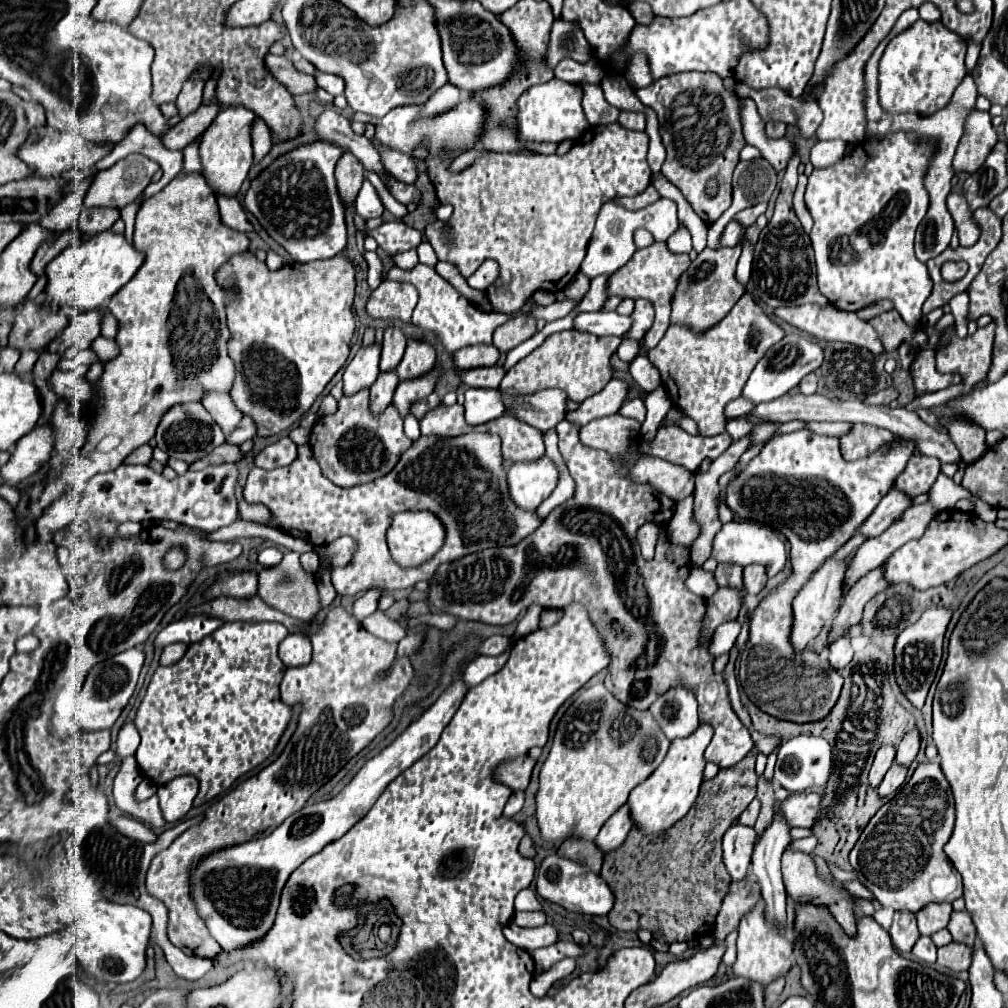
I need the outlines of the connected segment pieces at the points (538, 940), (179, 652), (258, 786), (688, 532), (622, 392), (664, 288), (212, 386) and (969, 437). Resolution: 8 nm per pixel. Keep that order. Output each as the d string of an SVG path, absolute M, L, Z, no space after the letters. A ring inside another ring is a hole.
M509 922L503 928L503 934L511 944L515 944L517 948L523 948L523 950L545 948L557 942L557 930L551 924L543 924L539 928L521 928L521 926Z
M181 642L165 646L163 654L161 654L161 666L173 666L175 662L179 662L183 658L185 650L187 650L187 644L181 644Z
M331 606L327 610L325 620L309 634L313 642L313 658L308 665L303 667L291 667L285 670L281 680L281 700L289 706L301 704L301 714L297 722L297 730L293 732L289 744L281 752L281 756L271 762L267 768L259 770L255 776L245 778L237 784L235 790L231 790L227 796L211 804L203 820L189 830L185 830L169 848L161 850L149 868L147 874L147 890L151 896L159 898L167 910L169 910L169 926L167 936L173 946L181 950L197 952L199 958L213 958L219 956L221 946L209 936L209 930L205 928L205 922L201 920L189 888L189 872L193 872L195 860L201 856L207 856L207 852L215 852L217 848L231 848L233 844L243 844L261 836L267 836L273 832L287 816L301 810L305 802L321 788L325 786L353 756L357 756L365 746L371 744L371 740L381 734L393 720L393 704L403 694L403 690L409 684L411 678L411 666L409 658L401 656L397 658L397 644L385 642L367 630L355 620L353 614L349 614L343 606Z
M689 495L687 498L676 504L673 520L669 522L669 540L673 544L683 544L683 546L691 546L697 536L699 536L699 524L693 516L694 496Z
M613 378L599 394L595 394L595 396L587 398L585 402L581 402L579 410L567 412L567 420L573 420L575 424L583 426L583 424L587 424L595 418L615 414L621 408L627 394L629 394L629 384L625 380Z
M655 242L649 248L637 250L633 260L629 260L623 268L619 268L611 276L609 286L607 286L609 294L613 294L613 296L617 294L617 296L623 296L623 298L633 298L633 300L645 298L645 300L649 300L655 306L655 324L645 336L645 342L643 342L645 350L651 350L653 346L657 346L659 340L663 338L665 330L669 328L673 292L677 288L677 280L681 278L685 268L689 268L689 264L691 264L691 260L689 260L687 254L673 254L673 252L669 252L665 242Z
M181 172L161 192L145 198L137 212L133 242L145 252L145 264L139 268L133 280L127 282L107 304L111 314L119 320L119 332L115 340L121 348L121 354L105 364L105 372L97 386L99 392L103 392L103 402L97 410L97 416L91 418L87 444L59 470L53 470L45 482L21 494L21 502L17 506L17 516L23 516L23 520L17 518L21 528L25 528L29 520L35 522L43 508L47 508L69 486L73 486L75 474L79 474L79 488L83 488L91 476L117 468L135 448L147 444L155 436L161 416L171 406L199 402L207 390L229 392L235 378L233 360L227 356L229 330L225 318L225 298L229 292L221 292L219 284L215 282L215 272L233 254L245 252L249 248L249 238L221 222L217 200L209 184L205 184L205 178L197 172ZM105 438L111 438L113 446L101 446Z
M957 418L957 420L949 420L949 428L947 432L951 434L953 442L957 444L957 448L961 450L963 462L965 464L973 464L975 460L979 460L983 456L983 452L987 450L985 444L985 430L979 426L973 426L971 422L967 424L965 420Z

